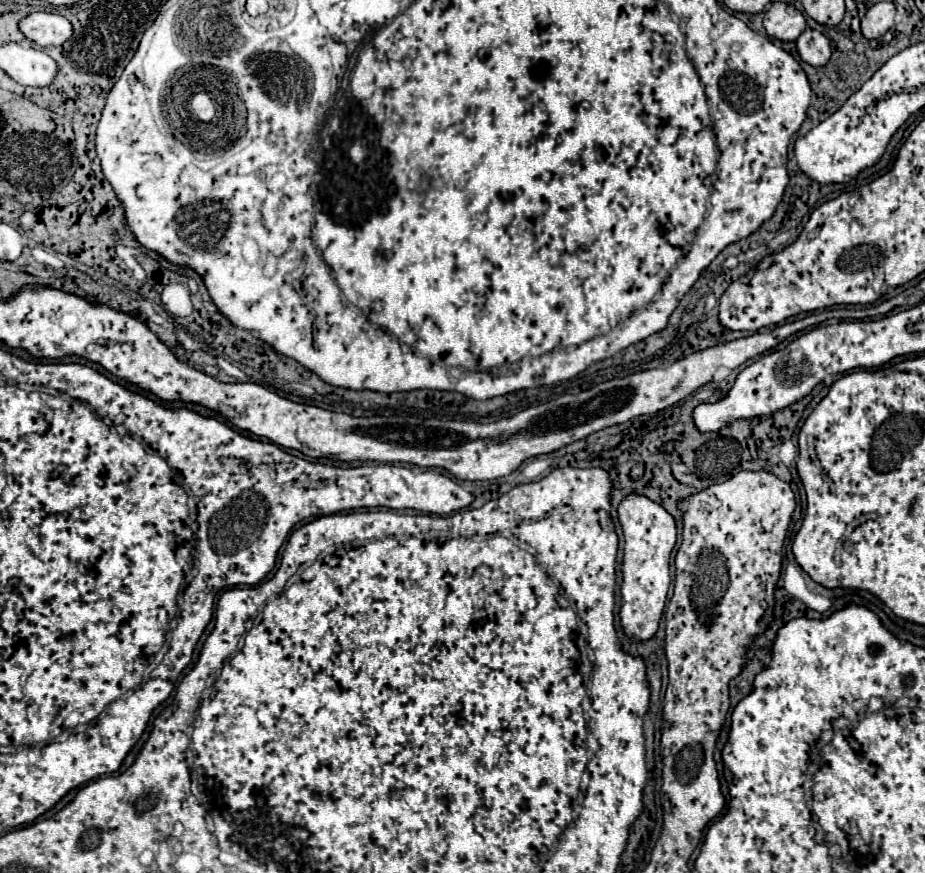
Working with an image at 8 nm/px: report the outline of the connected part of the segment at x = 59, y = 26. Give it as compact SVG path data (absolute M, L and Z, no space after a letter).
M32 12L18 22L20 32L44 48L64 44L72 36L72 24L68 18L52 12Z

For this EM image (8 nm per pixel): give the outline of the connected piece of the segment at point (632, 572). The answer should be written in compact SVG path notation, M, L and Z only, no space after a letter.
M628 494L618 506L618 520L624 534L624 562L622 562L622 606L620 624L624 634L636 642L650 640L660 626L664 604L670 588L668 560L676 544L674 518L644 494Z

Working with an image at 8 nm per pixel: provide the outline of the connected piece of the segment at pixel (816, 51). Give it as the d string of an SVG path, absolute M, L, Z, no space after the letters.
M806 28L798 36L796 48L798 48L800 58L804 62L812 64L812 66L824 66L830 60L830 54L832 54L830 40L822 32L812 30L812 28Z

